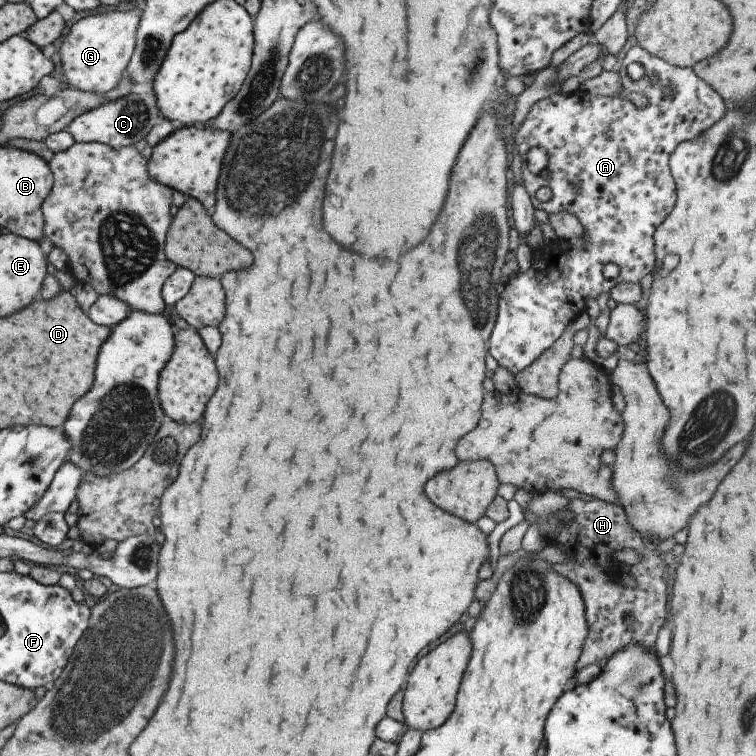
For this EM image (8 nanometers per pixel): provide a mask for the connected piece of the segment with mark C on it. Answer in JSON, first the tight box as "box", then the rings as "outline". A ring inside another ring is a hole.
{"box":[64,93,162,148],"outline":[[[130,93],[128,96],[81,114],[64,131],[72,134],[75,142],[104,143],[118,148],[126,145],[132,146],[136,142],[146,139],[148,133],[159,123],[161,118],[162,114],[159,111],[154,93]]]}

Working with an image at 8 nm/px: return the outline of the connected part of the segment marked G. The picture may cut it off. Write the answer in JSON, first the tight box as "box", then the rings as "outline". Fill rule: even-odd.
{"box":[59,7,141,93],"outline":[[[138,7],[106,10],[88,14],[70,26],[59,48],[62,76],[70,87],[87,93],[107,93],[121,81],[135,51],[141,14]]]}

